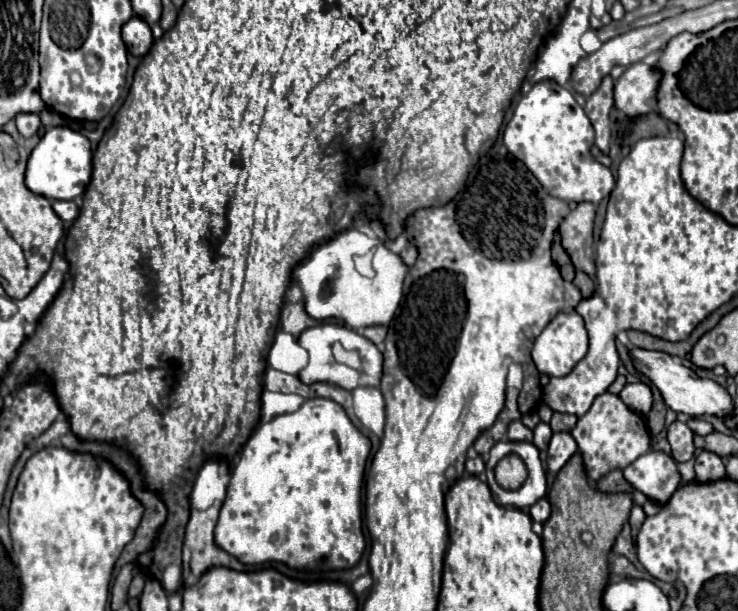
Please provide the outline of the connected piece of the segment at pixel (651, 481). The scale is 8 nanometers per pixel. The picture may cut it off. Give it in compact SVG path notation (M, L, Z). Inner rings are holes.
M648 452L624 468L626 480L652 500L666 504L680 486L680 472L674 470L672 456L664 452Z

